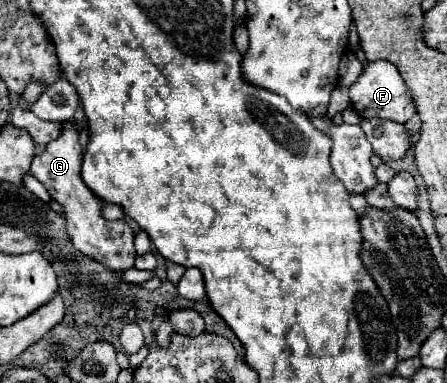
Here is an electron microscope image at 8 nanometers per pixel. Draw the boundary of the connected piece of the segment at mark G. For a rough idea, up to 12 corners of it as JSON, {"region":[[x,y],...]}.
{"region":[[74,123],[34,155],[30,173],[62,205],[74,247],[124,273],[134,231],[102,217],[80,179]]}

